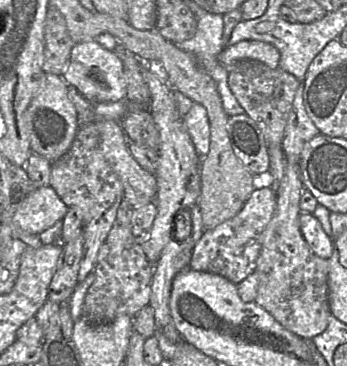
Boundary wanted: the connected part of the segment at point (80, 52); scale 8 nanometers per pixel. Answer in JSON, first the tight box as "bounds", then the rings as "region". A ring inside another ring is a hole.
{"bounds":[61,40,127,103],"region":[[[96,40],[76,44],[61,76],[91,103],[116,102],[125,98],[127,81],[122,57],[117,50],[108,50]]]}

